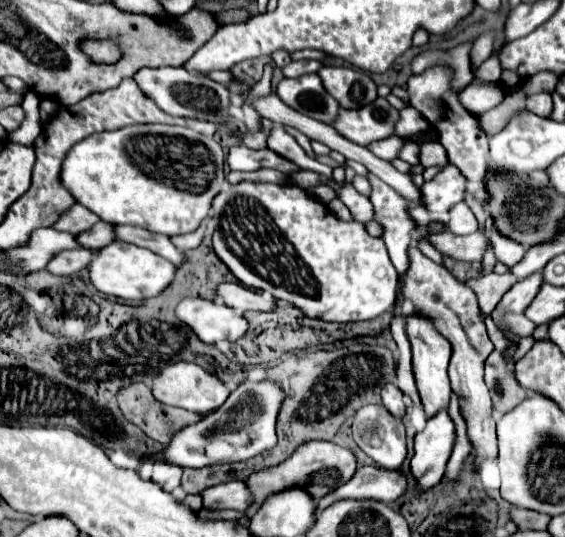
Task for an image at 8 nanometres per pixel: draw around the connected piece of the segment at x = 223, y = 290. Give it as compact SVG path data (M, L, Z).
M224 283L218 287L218 297L236 311L276 311L278 299L264 297L262 293L248 289L240 283Z

